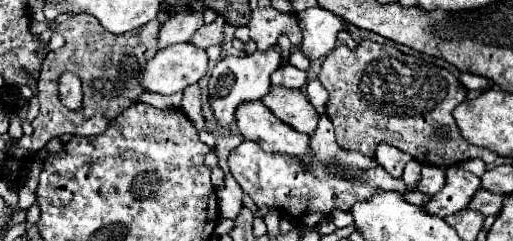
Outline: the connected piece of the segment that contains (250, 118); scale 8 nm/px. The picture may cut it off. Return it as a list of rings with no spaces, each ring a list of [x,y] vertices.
[[[250,100],[238,106],[236,124],[246,140],[260,144],[264,152],[278,152],[298,158],[308,168],[312,154],[308,148],[308,136],[296,132],[288,124],[276,120],[276,116],[262,104],[262,100]]]

